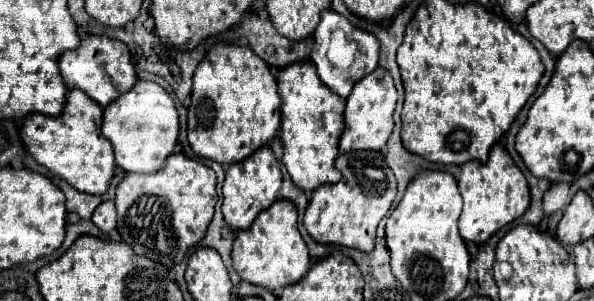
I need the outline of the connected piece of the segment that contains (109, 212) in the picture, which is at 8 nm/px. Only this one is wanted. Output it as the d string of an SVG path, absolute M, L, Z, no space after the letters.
M103 201L103 203L95 209L91 221L93 221L101 231L105 231L105 233L111 231L111 229L115 229L115 221L117 221L115 201Z

